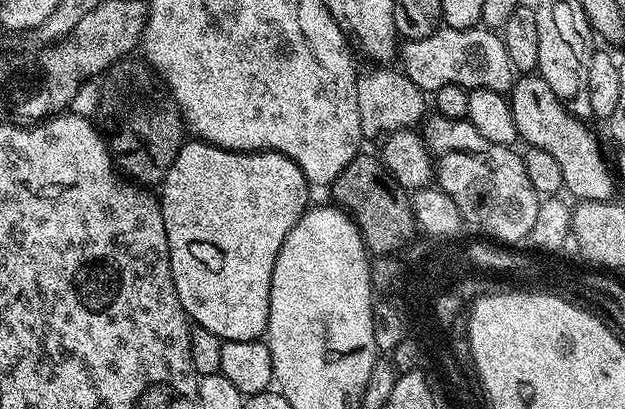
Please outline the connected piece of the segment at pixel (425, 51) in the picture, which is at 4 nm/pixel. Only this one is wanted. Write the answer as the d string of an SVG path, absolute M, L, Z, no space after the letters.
M441 27L426 39L404 41L398 49L402 72L428 95L435 95L447 85L460 85L466 90L489 89L511 94L514 70L510 55L506 55L504 38L499 32L483 27L449 29Z

